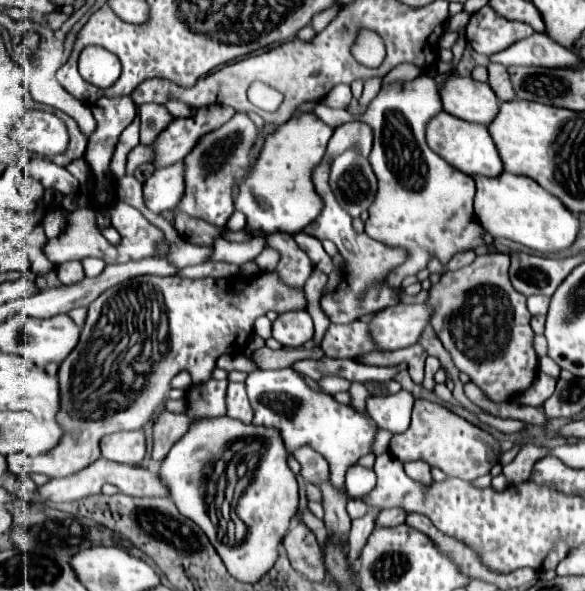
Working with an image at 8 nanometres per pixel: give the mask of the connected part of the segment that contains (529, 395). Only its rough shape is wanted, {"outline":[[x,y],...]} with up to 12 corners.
{"outline":[[538,374],[512,400],[542,406],[556,388],[554,376]]}

